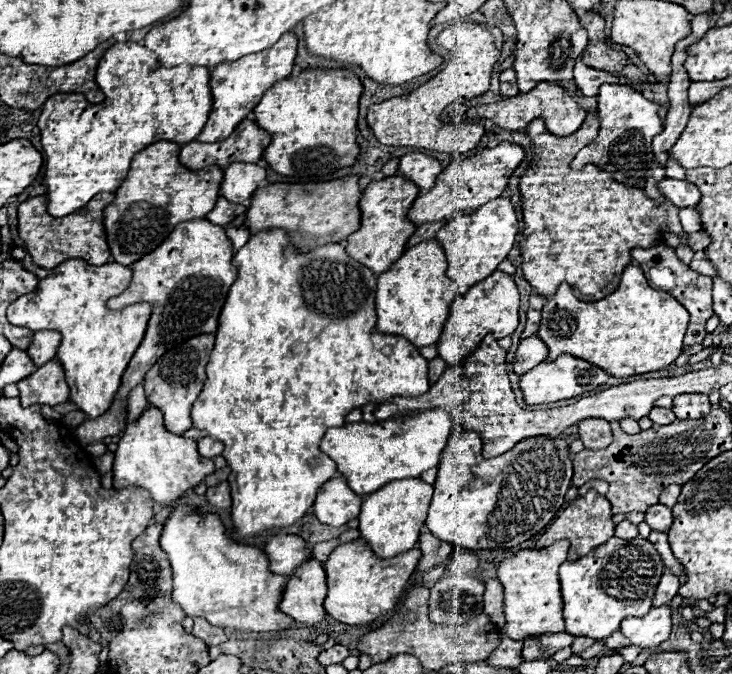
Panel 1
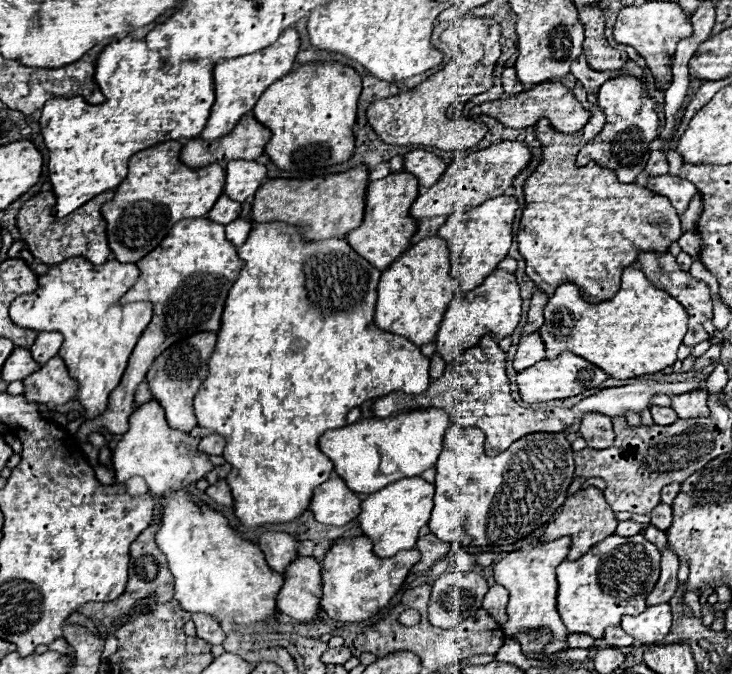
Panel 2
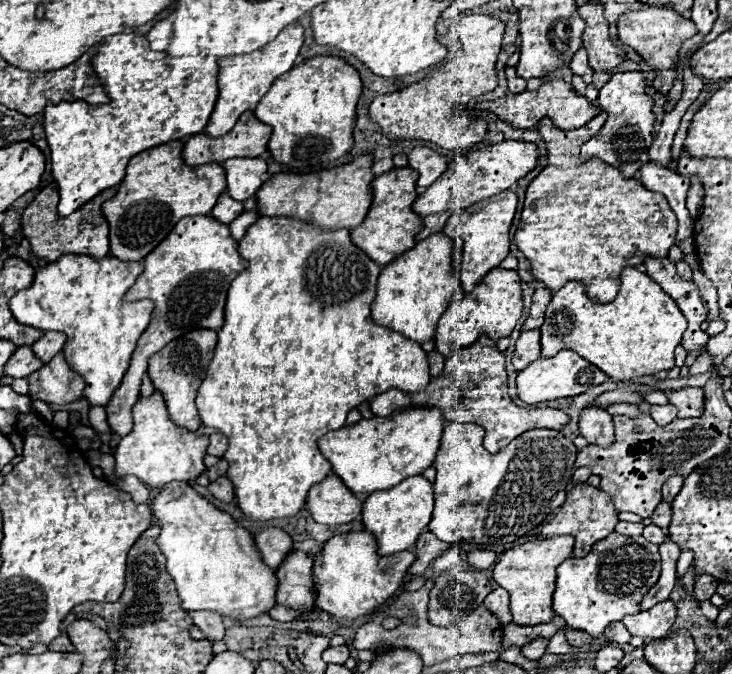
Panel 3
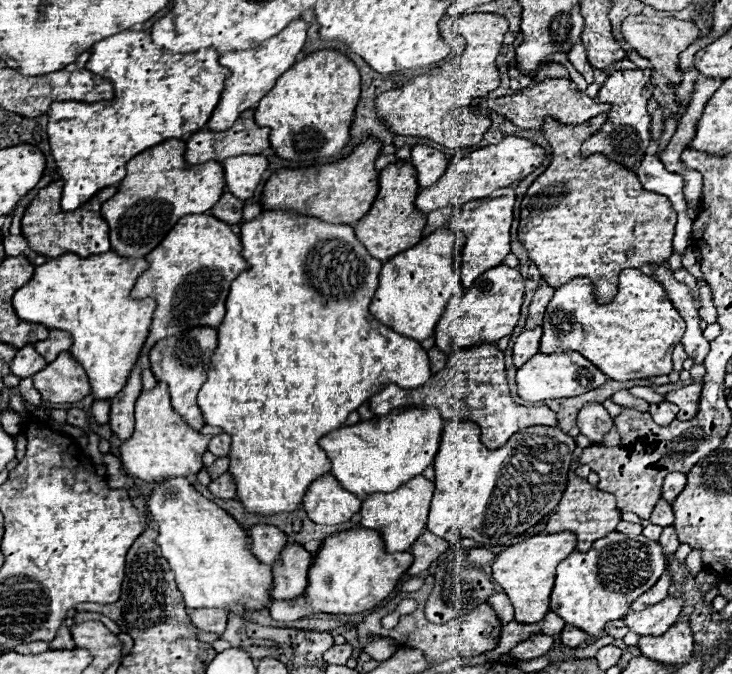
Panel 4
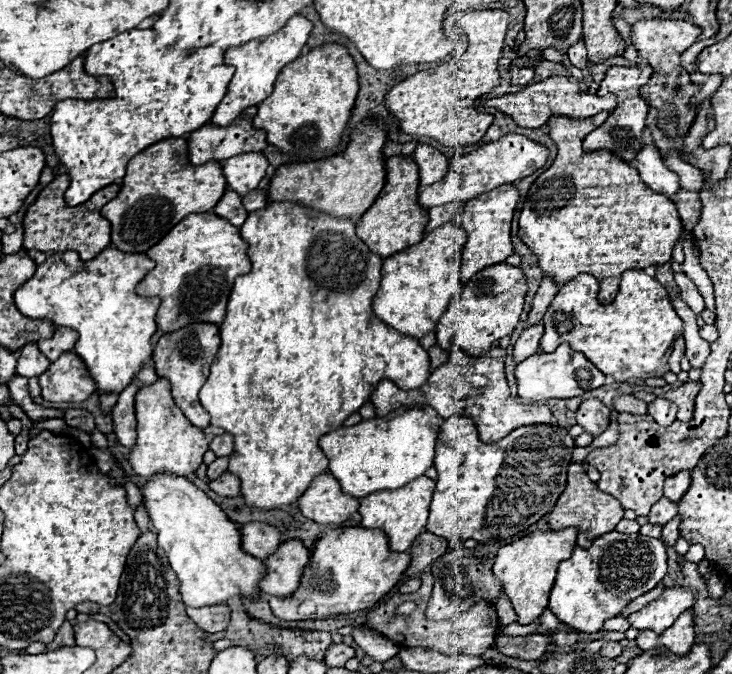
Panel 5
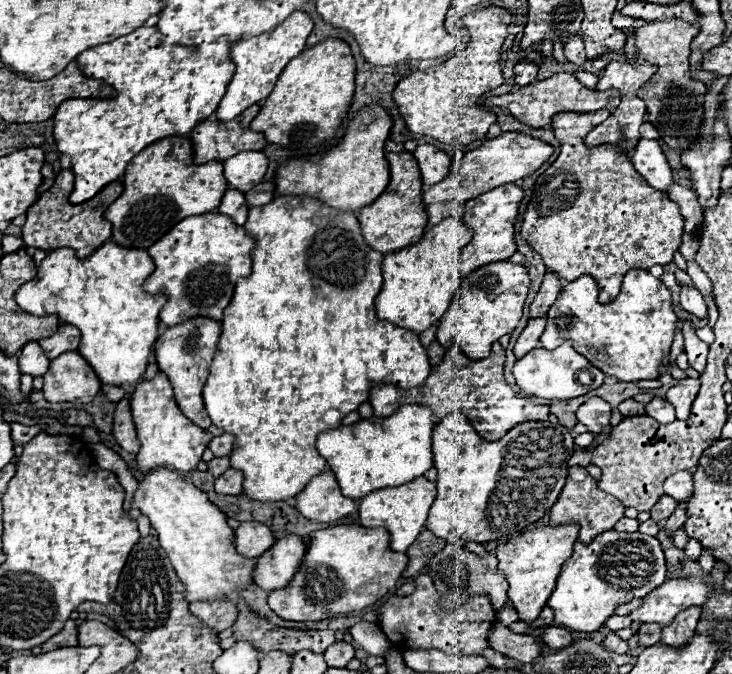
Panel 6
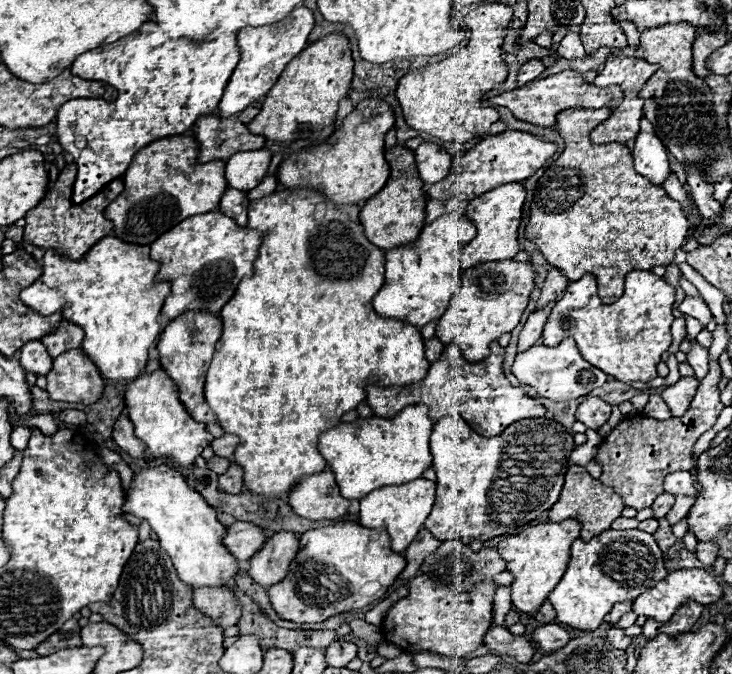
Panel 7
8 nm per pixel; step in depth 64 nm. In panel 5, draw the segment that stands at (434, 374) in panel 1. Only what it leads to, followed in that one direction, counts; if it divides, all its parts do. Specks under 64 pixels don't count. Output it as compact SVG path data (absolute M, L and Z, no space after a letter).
M432 346L432 348L428 350L428 354L430 354L432 370L434 370L434 368L438 368L438 366L442 366L442 364L448 360L448 352L446 352L446 350L442 350L440 346Z

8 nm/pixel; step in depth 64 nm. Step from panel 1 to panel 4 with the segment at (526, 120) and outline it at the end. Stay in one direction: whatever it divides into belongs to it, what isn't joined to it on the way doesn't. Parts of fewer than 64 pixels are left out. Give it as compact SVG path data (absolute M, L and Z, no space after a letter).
M564 78L542 80L532 88L518 90L516 94L502 96L502 98L496 98L496 100L483 101L479 104L479 107L490 108L496 114L506 116L512 124L526 128L526 130L538 130L546 116L552 116L562 124L578 124L578 122L586 122L588 118L594 118L594 116L610 110L608 102L596 102L596 98L590 98L586 92L580 92L574 86L574 82L564 80Z

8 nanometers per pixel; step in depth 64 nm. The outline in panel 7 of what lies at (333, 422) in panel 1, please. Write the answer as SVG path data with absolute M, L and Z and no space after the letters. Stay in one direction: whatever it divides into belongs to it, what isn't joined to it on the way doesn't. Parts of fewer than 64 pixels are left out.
M276 190L274 194L268 194L266 198L260 198L258 202L250 202L248 208L248 228L260 230L264 234L262 246L258 250L258 258L254 260L254 276L242 278L242 282L236 288L236 294L232 300L220 310L220 318L224 322L222 338L216 344L214 360L210 364L208 376L206 376L206 400L214 414L218 416L218 424L224 428L224 432L240 436L240 444L234 454L234 462L244 468L244 482L246 486L264 496L284 496L288 490L294 488L294 484L308 474L318 474L326 468L326 460L318 452L318 436L334 426L338 426L344 412L356 410L356 406L366 398L368 386L404 386L410 382L418 382L426 376L430 362L424 356L424 338L420 336L420 330L416 326L410 326L402 320L382 318L372 308L374 294L384 284L384 252L370 244L364 226L358 220L360 206L334 206L324 194L318 194L318 190Z

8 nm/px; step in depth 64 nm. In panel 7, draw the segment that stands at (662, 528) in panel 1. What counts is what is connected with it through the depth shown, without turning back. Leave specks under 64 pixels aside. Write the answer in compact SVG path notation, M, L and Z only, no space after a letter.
M664 492L664 494L660 494L656 500L654 500L654 506L652 506L652 510L654 510L654 518L662 518L662 516L666 516L668 514L668 510L674 506L674 496L672 494L668 494L668 492Z

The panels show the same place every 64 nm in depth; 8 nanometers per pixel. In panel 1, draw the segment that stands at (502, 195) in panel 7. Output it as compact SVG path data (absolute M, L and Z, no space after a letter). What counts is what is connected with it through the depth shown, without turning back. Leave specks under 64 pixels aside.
M494 198L474 212L468 214L460 212L450 222L446 222L446 226L440 228L436 239L446 252L448 277L456 282L460 294L466 294L470 286L482 282L482 278L488 278L498 268L498 264L512 250L516 234L518 220L510 198Z

